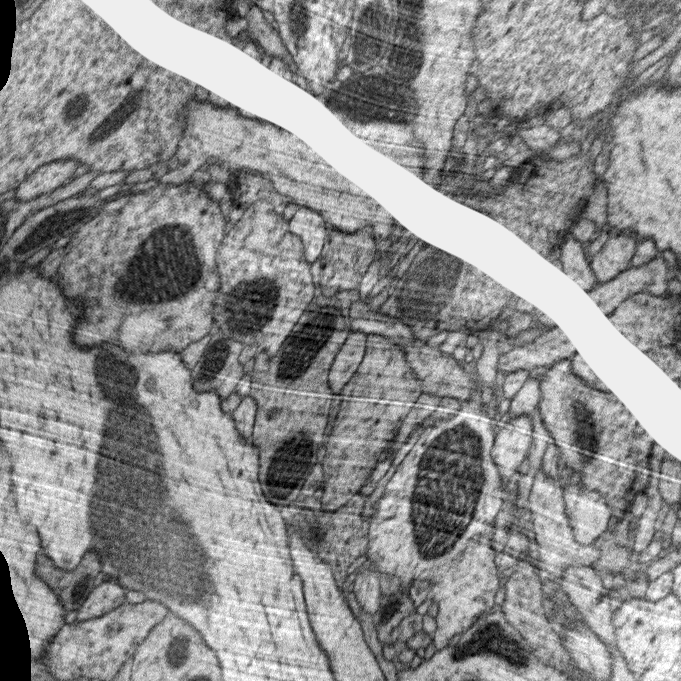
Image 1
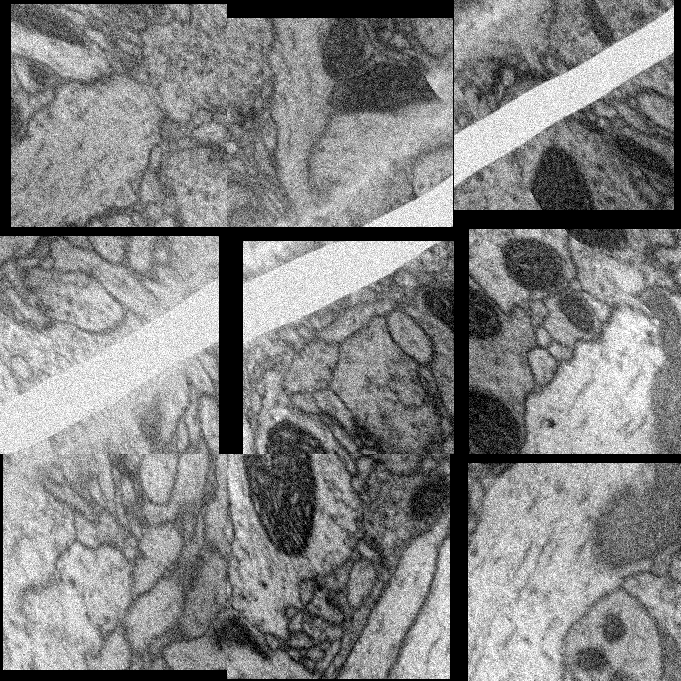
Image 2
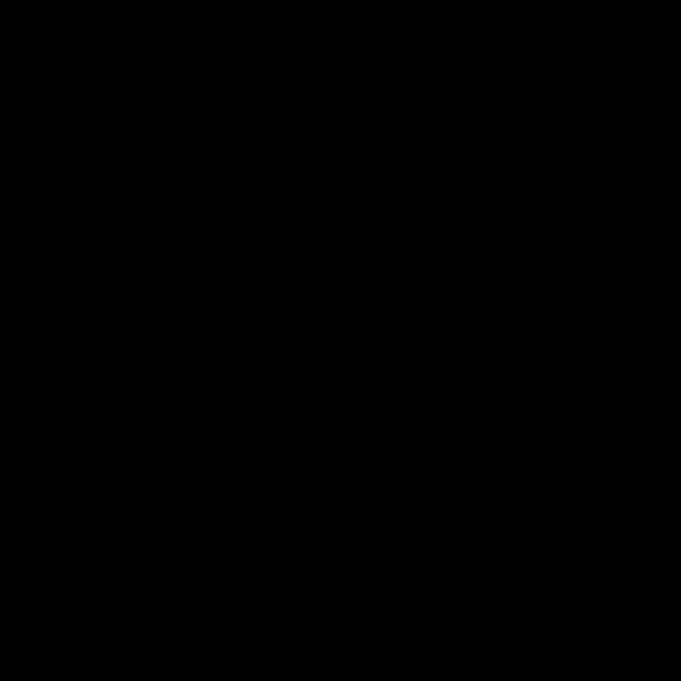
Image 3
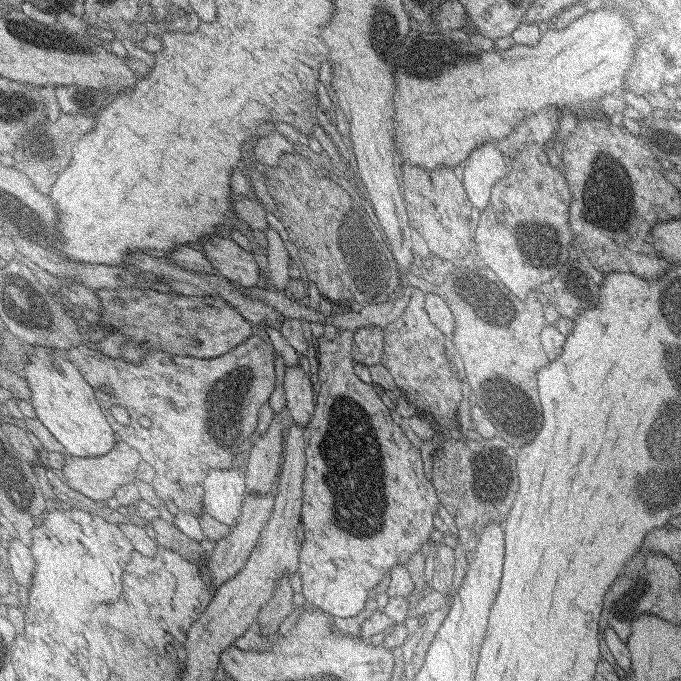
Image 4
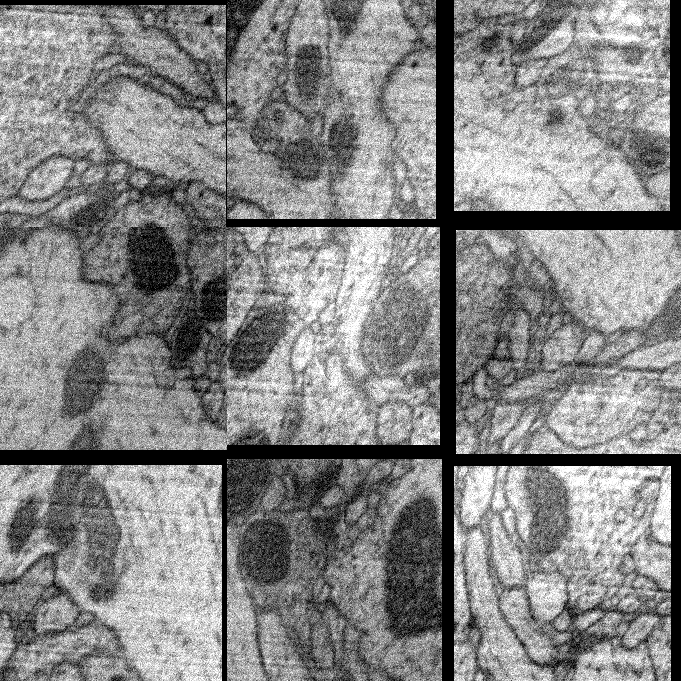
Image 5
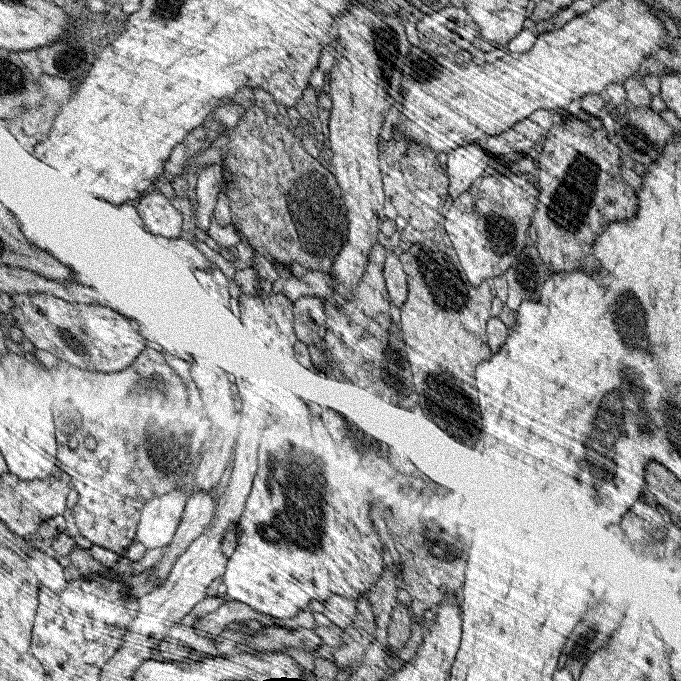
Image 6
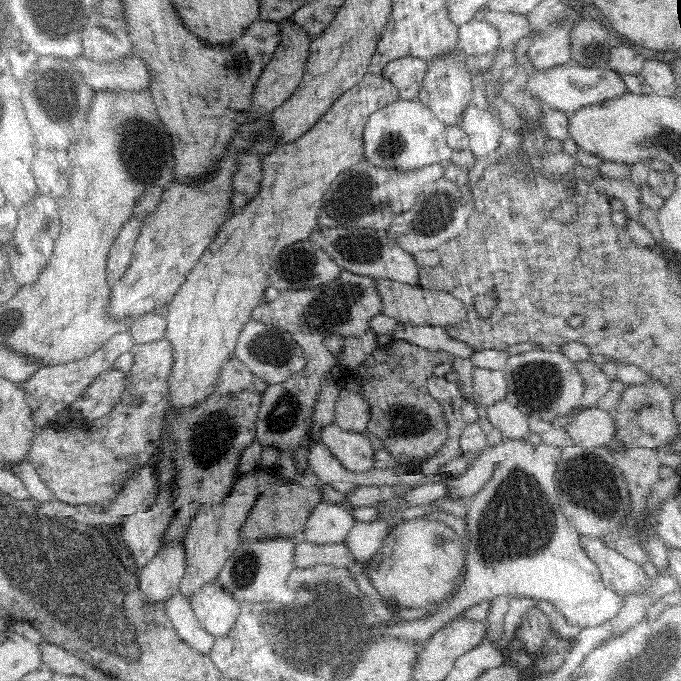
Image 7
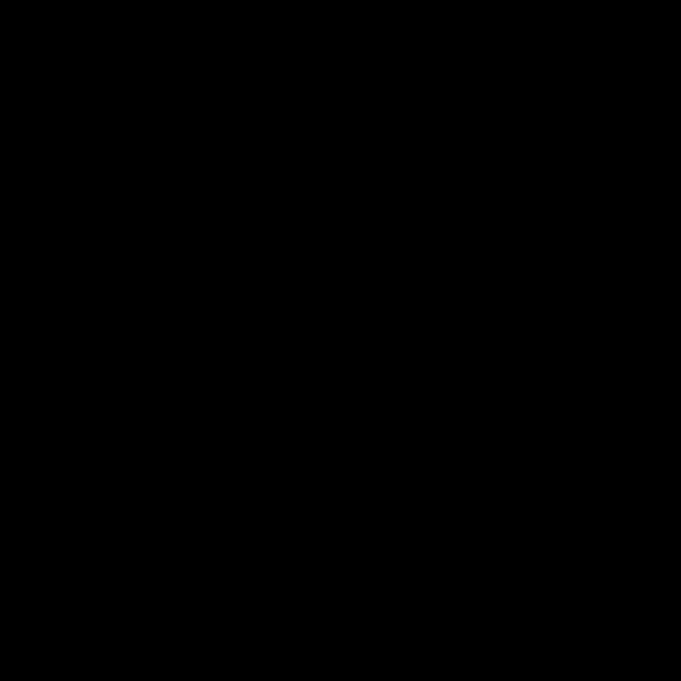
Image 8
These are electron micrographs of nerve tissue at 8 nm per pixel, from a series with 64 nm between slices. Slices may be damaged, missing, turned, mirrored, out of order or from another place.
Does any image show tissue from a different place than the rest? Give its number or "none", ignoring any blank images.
7

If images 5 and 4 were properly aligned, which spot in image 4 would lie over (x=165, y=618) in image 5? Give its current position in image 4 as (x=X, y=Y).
(x=599, y=528)

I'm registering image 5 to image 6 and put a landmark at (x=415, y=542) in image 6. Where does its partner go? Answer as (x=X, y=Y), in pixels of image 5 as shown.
(x=294, y=570)

